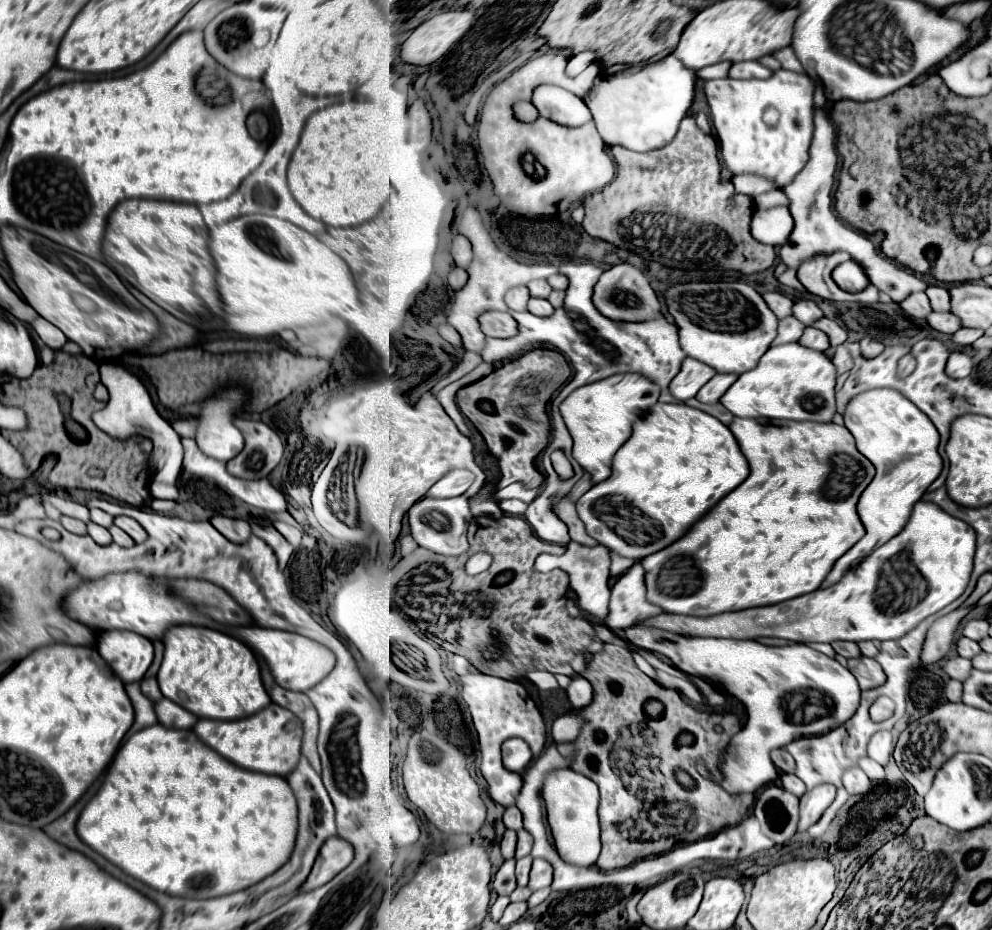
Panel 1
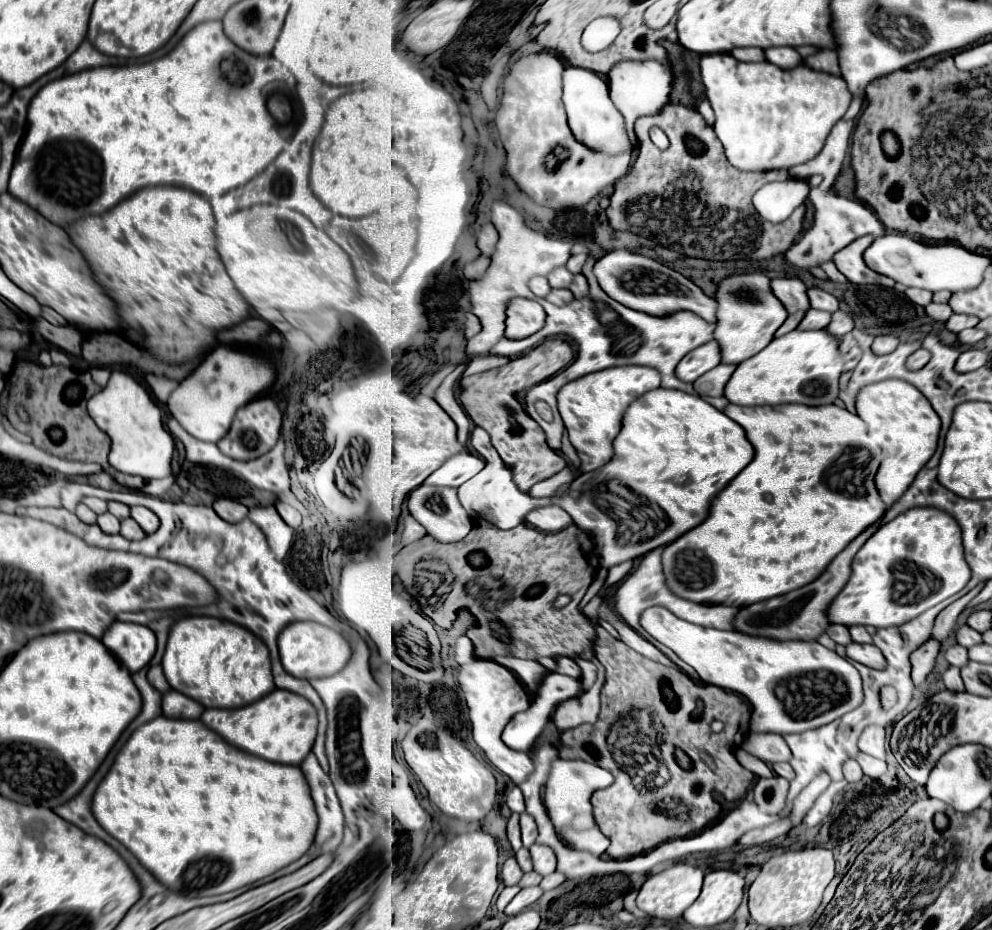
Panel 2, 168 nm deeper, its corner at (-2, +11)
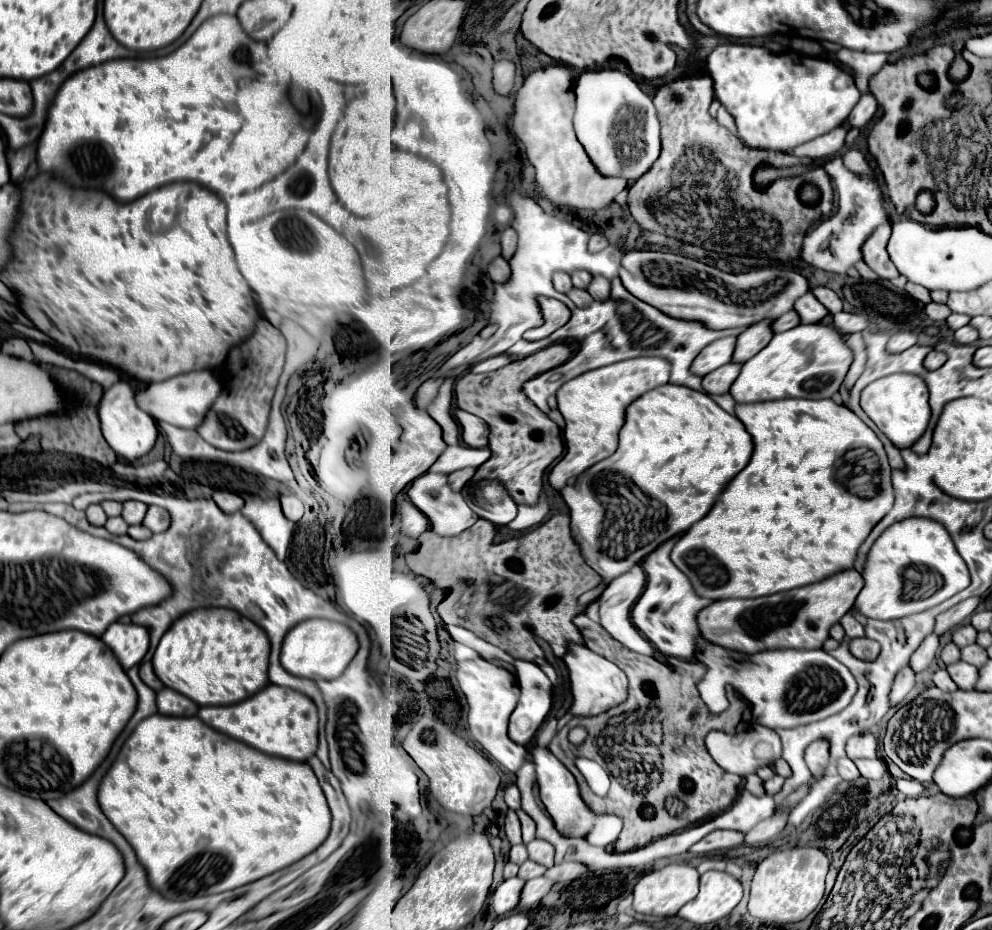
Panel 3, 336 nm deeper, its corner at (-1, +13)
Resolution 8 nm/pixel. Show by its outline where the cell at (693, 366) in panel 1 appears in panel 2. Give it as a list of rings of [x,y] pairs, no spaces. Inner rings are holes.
[[[707,342],[703,346],[691,350],[689,354],[685,354],[681,358],[681,362],[677,364],[675,374],[683,382],[695,382],[699,376],[703,376],[705,372],[715,368],[719,362],[721,362],[719,346],[715,342]]]

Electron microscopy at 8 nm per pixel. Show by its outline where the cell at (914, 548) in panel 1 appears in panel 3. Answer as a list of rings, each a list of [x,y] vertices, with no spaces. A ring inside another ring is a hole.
[[[902,520],[892,524],[872,546],[864,564],[864,588],[858,594],[856,608],[866,618],[894,620],[928,610],[970,584],[964,560],[958,556],[946,528],[934,520]]]

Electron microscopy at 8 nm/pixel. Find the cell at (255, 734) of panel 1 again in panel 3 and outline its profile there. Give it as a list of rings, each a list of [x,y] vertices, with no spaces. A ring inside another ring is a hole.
[[[268,684],[254,696],[232,704],[232,706],[202,706],[198,710],[198,718],[212,726],[218,732],[228,734],[234,740],[240,740],[260,752],[306,762],[310,756],[314,756],[318,748],[318,712],[314,702],[284,686]]]

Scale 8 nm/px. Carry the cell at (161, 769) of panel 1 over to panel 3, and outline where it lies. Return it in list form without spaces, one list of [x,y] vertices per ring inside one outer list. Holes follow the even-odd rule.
[[[152,714],[152,716],[144,718],[134,728],[130,738],[124,742],[116,762],[112,764],[108,774],[102,778],[102,784],[98,790],[98,802],[100,802],[100,808],[106,814],[106,818],[118,828],[118,832],[122,832],[122,836],[134,848],[138,862],[148,872],[150,886],[170,900],[186,900],[196,894],[208,896],[208,894],[234,890],[248,882],[260,880],[276,870],[282,870],[282,868],[294,864],[296,860],[308,856],[312,850],[316,850],[328,838],[330,822],[332,822],[332,814],[330,814],[326,796],[318,784],[314,770],[306,762],[292,762],[292,760],[270,756],[270,754],[262,754],[260,750],[254,750],[252,746],[246,746],[244,742],[238,742],[218,730],[212,730],[196,716],[194,718],[170,718],[170,716],[162,716],[162,714]]]

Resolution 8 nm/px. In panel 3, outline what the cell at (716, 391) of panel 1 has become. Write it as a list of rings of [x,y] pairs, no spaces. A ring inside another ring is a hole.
[[[730,362],[730,364],[726,364],[726,366],[722,366],[722,368],[706,374],[704,380],[702,380],[702,388],[708,394],[726,394],[730,390],[732,382],[738,378],[740,368],[742,368],[742,364]]]

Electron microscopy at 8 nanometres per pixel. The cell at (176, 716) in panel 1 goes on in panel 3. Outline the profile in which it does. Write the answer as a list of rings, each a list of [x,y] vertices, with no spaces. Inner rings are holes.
[[[162,688],[156,694],[156,702],[158,702],[158,712],[166,714],[166,716],[196,716],[196,712],[200,708],[190,698],[182,696],[180,692],[174,692],[170,688]]]

